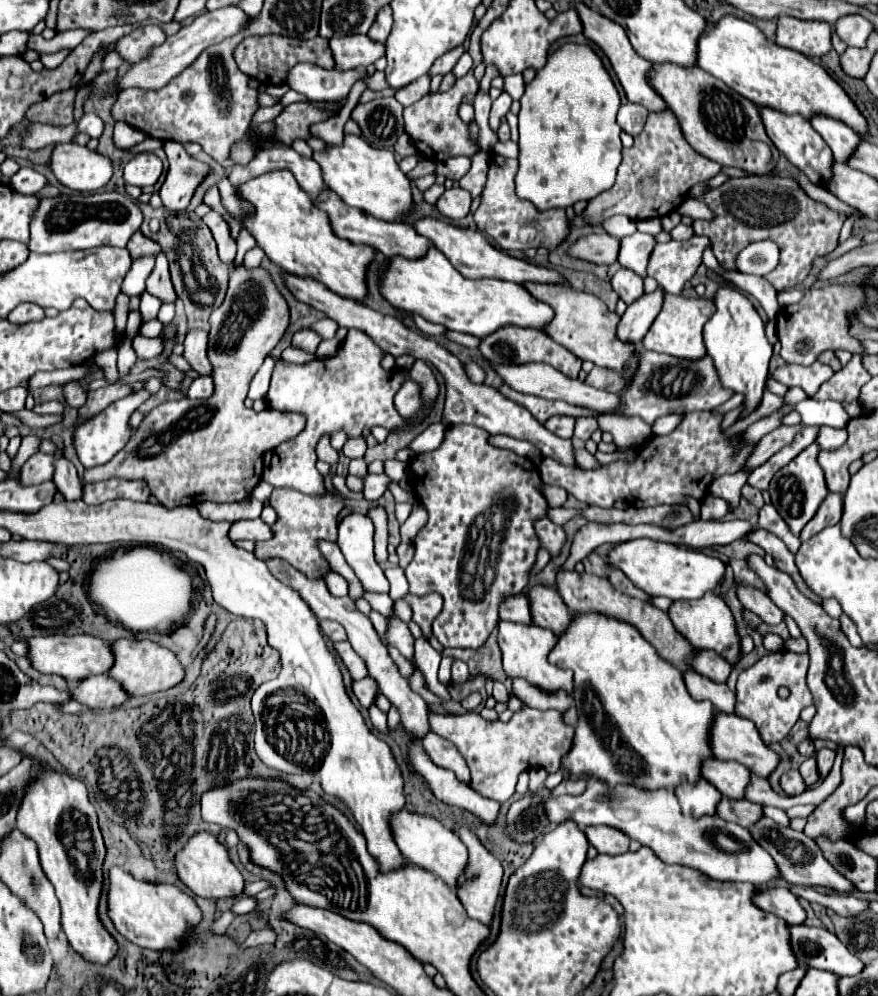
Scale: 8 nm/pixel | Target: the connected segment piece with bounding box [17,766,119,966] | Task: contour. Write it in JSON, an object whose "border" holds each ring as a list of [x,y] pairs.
{"border":[[[47,766],[27,788],[27,794],[21,802],[17,828],[37,844],[43,872],[53,884],[61,902],[61,928],[71,948],[89,964],[105,966],[117,954],[119,944],[107,932],[97,912],[107,848],[97,826],[95,808],[87,798],[85,784]]]}

